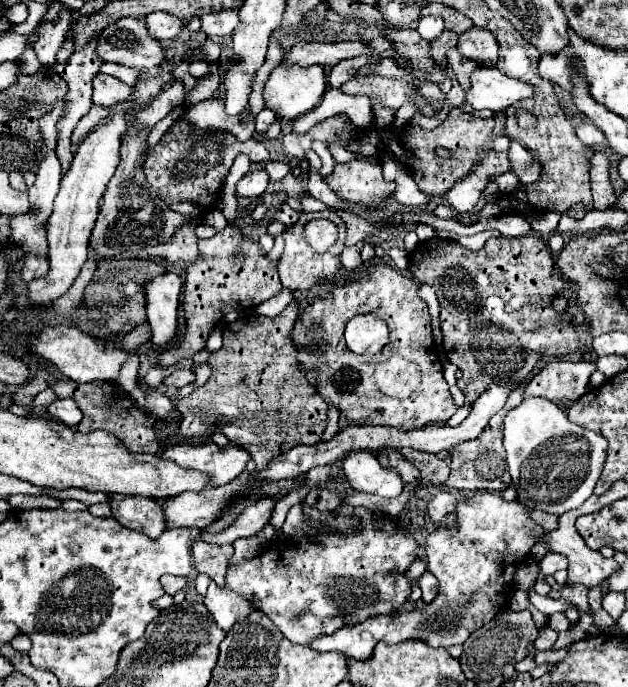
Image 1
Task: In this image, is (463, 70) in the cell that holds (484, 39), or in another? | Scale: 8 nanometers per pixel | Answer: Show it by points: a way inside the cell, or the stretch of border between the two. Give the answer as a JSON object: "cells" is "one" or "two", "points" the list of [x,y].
{"cells":"two","points":[[456,48],[457,51],[459,51],[459,53],[465,59],[468,59],[469,61],[474,61],[475,63],[477,63],[478,66]]}

